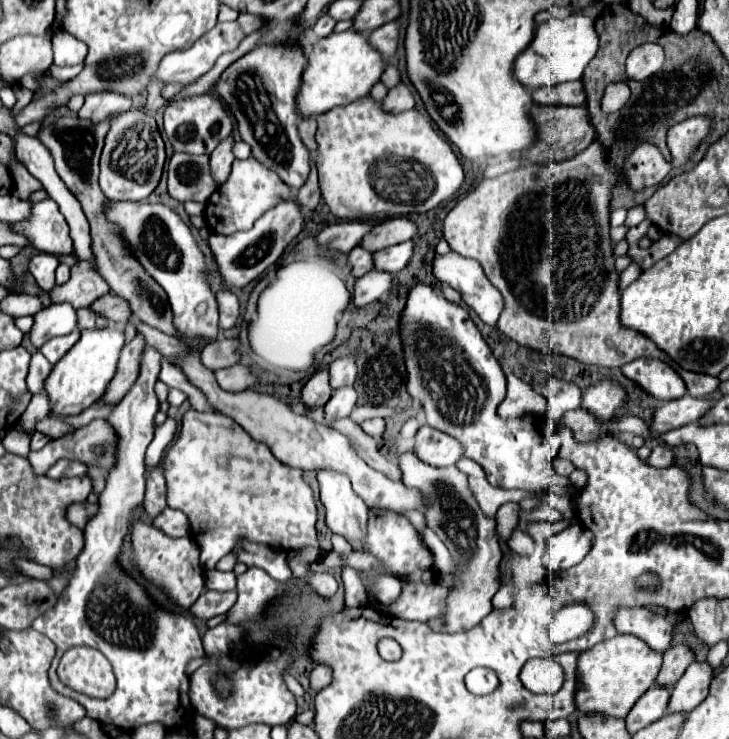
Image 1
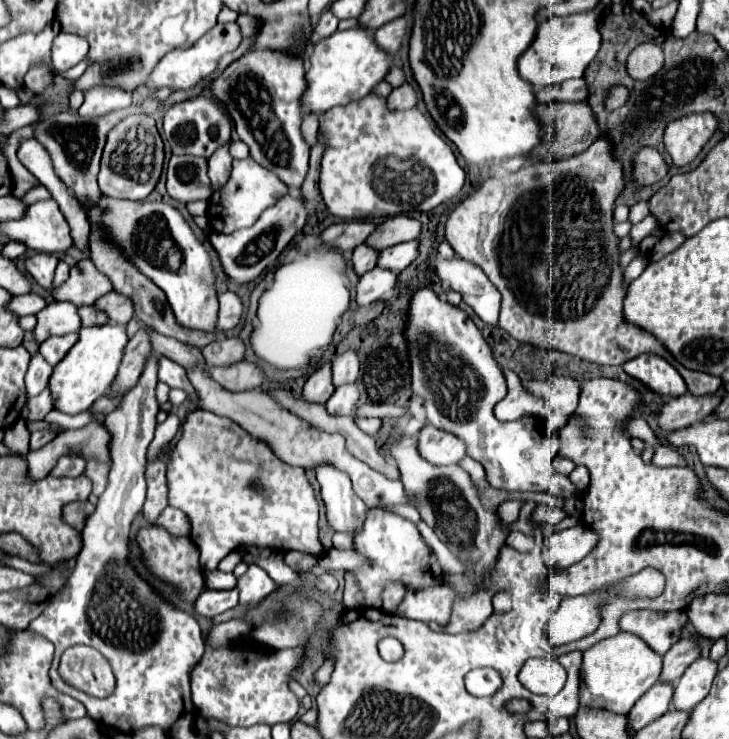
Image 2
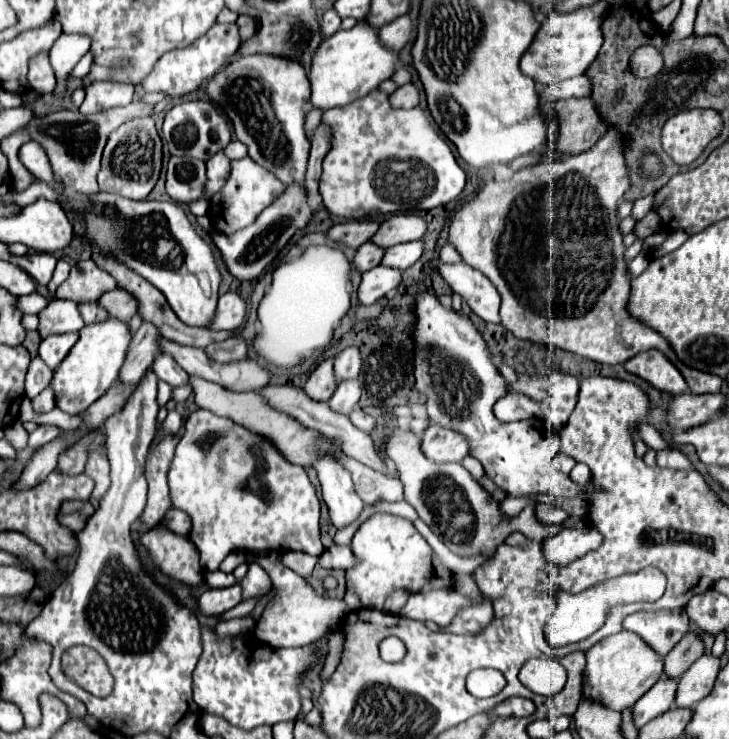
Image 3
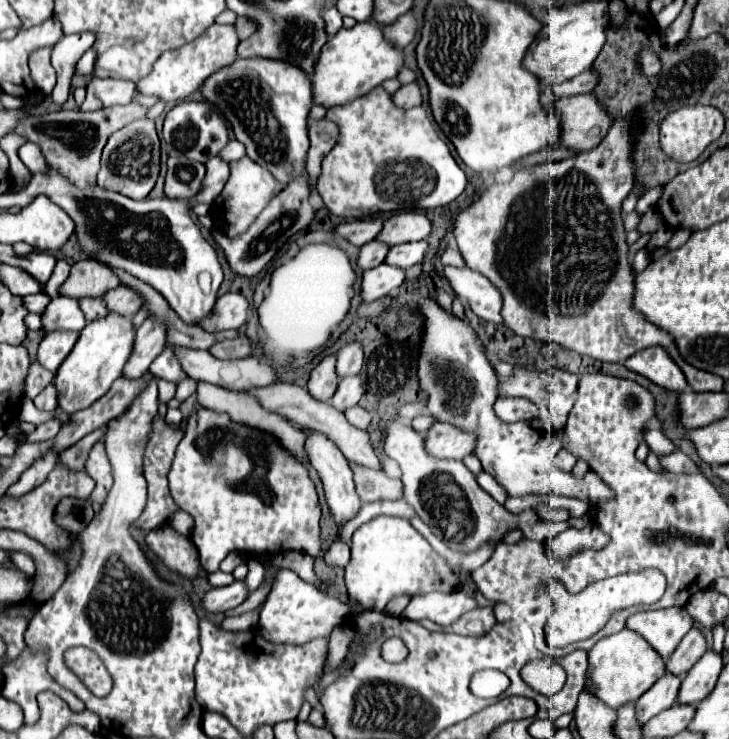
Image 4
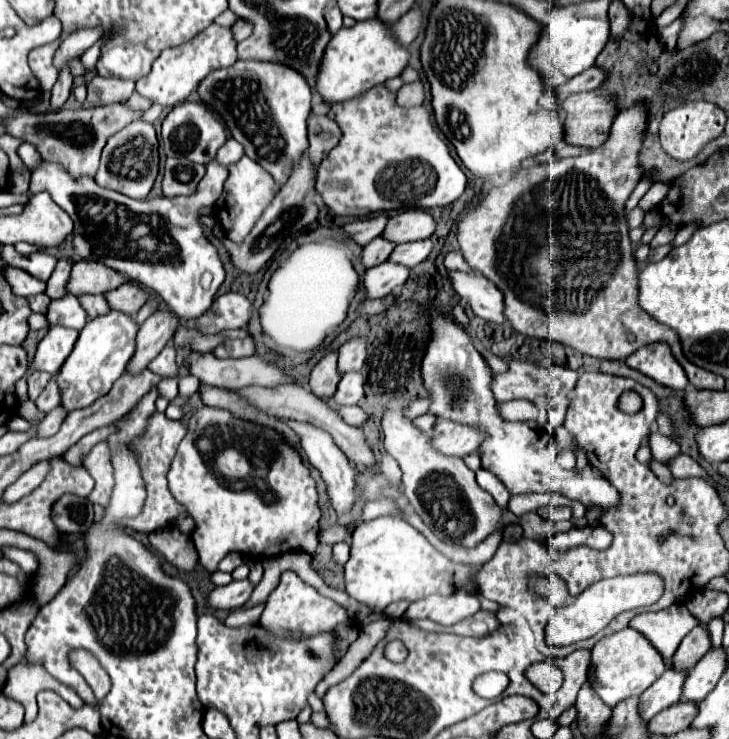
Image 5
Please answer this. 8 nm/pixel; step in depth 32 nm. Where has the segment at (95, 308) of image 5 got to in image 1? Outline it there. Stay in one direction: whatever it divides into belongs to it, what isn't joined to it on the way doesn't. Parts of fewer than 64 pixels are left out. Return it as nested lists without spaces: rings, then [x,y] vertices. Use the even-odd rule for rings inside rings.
[[[80,308],[78,310],[78,328],[80,330],[84,330],[84,328],[104,328],[104,326],[108,326],[110,322],[104,318],[104,316],[100,316],[100,314],[96,314],[94,310],[90,310],[90,308]]]

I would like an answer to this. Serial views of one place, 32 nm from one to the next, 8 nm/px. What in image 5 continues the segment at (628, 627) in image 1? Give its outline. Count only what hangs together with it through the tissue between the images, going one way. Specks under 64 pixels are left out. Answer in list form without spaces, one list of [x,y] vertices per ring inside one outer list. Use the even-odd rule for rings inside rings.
[[[672,604],[660,612],[644,612],[630,622],[632,628],[642,632],[666,662],[672,660],[682,638],[698,626],[698,620],[684,608],[684,604]]]

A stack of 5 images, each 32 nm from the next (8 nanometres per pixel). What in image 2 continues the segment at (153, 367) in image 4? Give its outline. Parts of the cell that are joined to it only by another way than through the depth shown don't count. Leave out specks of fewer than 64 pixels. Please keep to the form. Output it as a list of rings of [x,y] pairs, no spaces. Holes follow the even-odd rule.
[[[160,356],[158,358],[158,380],[166,382],[170,388],[184,388],[188,390],[192,402],[196,402],[196,392],[186,376],[186,370],[180,368],[180,364],[176,364],[174,360],[166,358],[166,356]]]

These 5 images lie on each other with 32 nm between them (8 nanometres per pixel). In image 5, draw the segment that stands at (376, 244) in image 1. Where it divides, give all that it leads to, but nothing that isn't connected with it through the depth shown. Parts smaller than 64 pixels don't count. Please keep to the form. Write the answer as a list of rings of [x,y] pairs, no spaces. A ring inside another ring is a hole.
[[[406,210],[390,216],[382,236],[402,244],[402,242],[412,242],[412,240],[426,240],[434,234],[436,230],[436,220],[432,214],[426,210]]]

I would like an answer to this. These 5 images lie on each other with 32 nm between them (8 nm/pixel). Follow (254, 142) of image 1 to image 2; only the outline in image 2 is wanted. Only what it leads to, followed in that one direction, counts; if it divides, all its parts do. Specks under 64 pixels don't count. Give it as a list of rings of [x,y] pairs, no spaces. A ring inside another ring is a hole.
[[[250,52],[232,62],[218,78],[210,82],[210,92],[226,110],[226,114],[234,120],[234,128],[238,138],[248,144],[250,156],[264,168],[272,170],[286,186],[302,186],[308,172],[308,154],[310,146],[306,144],[300,124],[304,116],[302,98],[306,94],[306,72],[302,60],[284,56],[282,52]]]

